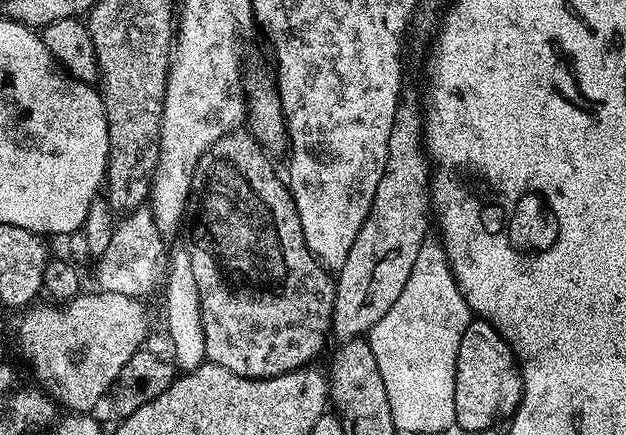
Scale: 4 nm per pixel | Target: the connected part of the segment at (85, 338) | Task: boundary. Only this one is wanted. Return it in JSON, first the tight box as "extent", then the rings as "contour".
{"extent":[19,289,147,413],"contour":[[[92,289],[88,295],[80,293],[62,305],[43,301],[26,308],[19,319],[19,351],[35,374],[34,382],[60,408],[67,407],[63,409],[71,413],[94,412],[94,407],[102,399],[104,402],[105,396],[114,388],[125,361],[146,344],[143,342],[147,339],[147,307],[143,303],[146,302],[142,298],[125,297],[125,293]]]}

